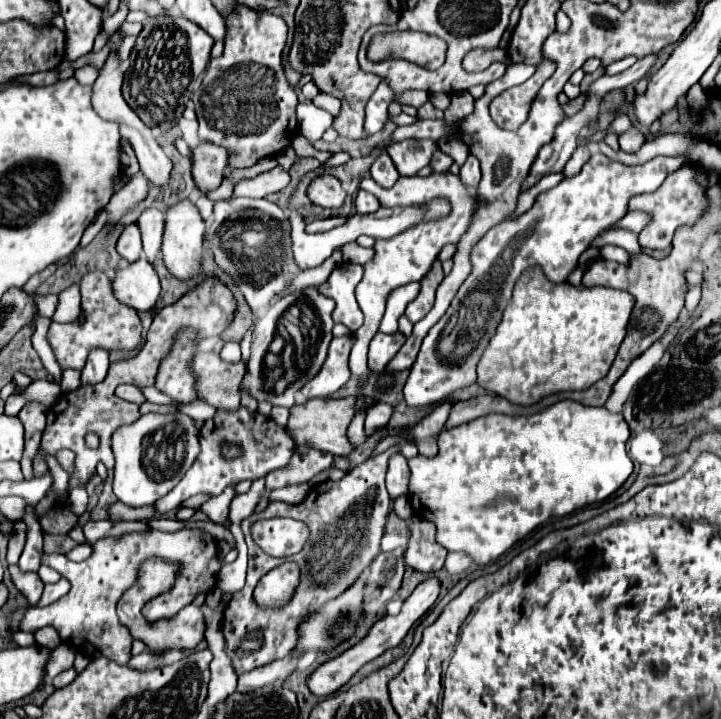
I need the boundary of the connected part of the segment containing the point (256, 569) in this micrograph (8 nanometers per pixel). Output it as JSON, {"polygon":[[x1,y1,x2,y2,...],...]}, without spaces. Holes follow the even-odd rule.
{"polygon":[[390,446,386,452,374,458,368,458,364,464,352,468,348,476,342,478,340,482,328,480,324,484,314,486,310,494,306,496,306,500,300,504,268,502,268,506,256,514,258,518,260,516,262,518,290,516,308,526,310,530,308,542,304,544,302,552,294,556,288,556,288,558,268,556,250,538,250,524,254,522,252,516,240,522,244,540,248,544,248,576,246,576,246,586,232,594,232,600,228,602,224,610,224,618,222,618,222,632,226,636,226,652,238,674,244,674,252,668,258,668,258,666,264,666,278,658,288,656,294,650,294,644,298,644,298,624,302,624,302,620,306,620,310,612,316,612,316,608,322,608,322,604,340,596,350,584,354,584,354,580,358,580,358,576,366,570,366,566,380,554,380,540,384,534,388,506,390,506,390,496,384,486,384,476,388,468,388,458,396,450,400,448],[340,522,360,522,360,536,352,534],[284,562,298,564,302,572,302,580,298,588,294,590,294,600,290,600,286,608,280,608,280,612,270,612,268,608,260,608,254,602,252,592,264,574,268,574,272,568]]}

